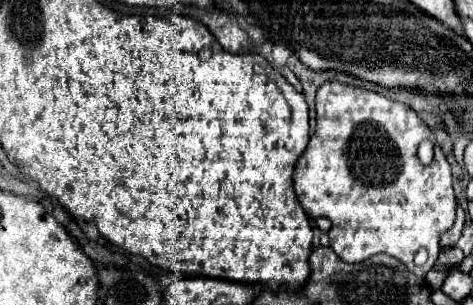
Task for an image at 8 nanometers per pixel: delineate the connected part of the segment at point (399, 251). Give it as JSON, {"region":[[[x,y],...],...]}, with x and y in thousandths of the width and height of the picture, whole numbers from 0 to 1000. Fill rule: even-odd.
{"region":[[[712,266],[683,272],[670,292],[670,423],[624,548],[624,633],[658,711],[700,718],[700,816],[725,856],[759,862],[784,836],[818,830],[856,862],[882,908],[899,908],[903,889],[920,875],[928,843],[928,777],[962,725],[966,652],[958,633],[953,548],[932,489],[920,482],[920,515],[907,548],[890,541],[882,515],[882,475],[903,449],[911,449],[911,430],[894,410],[877,364],[844,331],[827,331],[793,298]],[[886,816],[903,816],[907,830],[903,862],[890,875],[873,862]]]}

